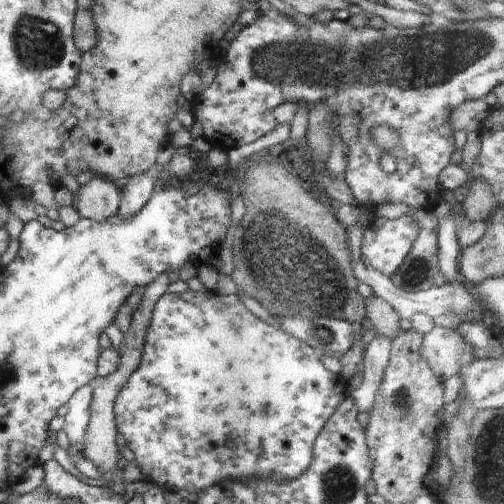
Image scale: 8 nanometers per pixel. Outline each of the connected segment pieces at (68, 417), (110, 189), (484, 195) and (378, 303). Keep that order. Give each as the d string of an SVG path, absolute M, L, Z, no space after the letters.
M87 384L79 388L66 406L68 411L64 416L63 430L69 440L70 448L67 450L70 462L76 464L84 459L84 435L90 420L90 406L92 406L92 386Z
M102 177L93 179L80 186L78 192L78 214L80 217L104 222L117 214L120 206L120 183L110 182Z
M472 180L467 189L468 194L461 204L466 218L472 222L488 222L496 206L490 184Z
M378 296L366 297L367 319L372 323L372 332L375 335L393 338L400 330L398 313L382 298Z

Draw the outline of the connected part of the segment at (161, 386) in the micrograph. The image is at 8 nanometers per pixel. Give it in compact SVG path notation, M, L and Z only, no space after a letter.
M188 289L183 293L169 291L155 304L150 326L142 350L138 368L129 376L122 390L116 395L114 412L117 431L124 436L125 445L134 452L136 466L146 482L152 482L165 491L202 492L214 484L226 480L258 478L258 480L294 480L312 462L312 448L326 420L336 412L346 397L351 381L348 375L328 371L319 359L320 354L295 336L286 334L279 327L258 319L237 294L224 295L217 292L200 292Z

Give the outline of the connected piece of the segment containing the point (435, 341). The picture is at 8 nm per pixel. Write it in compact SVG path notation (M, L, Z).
M440 325L423 335L420 354L430 370L443 380L461 373L474 359L466 339L457 330Z

